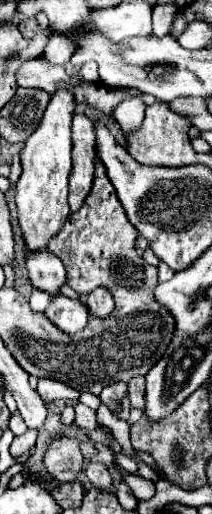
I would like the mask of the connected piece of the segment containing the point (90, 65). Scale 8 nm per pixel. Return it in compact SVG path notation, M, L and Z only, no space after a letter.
M93 61L83 64L82 69L80 69L80 75L82 75L82 79L88 81L88 83L98 81L98 65Z

